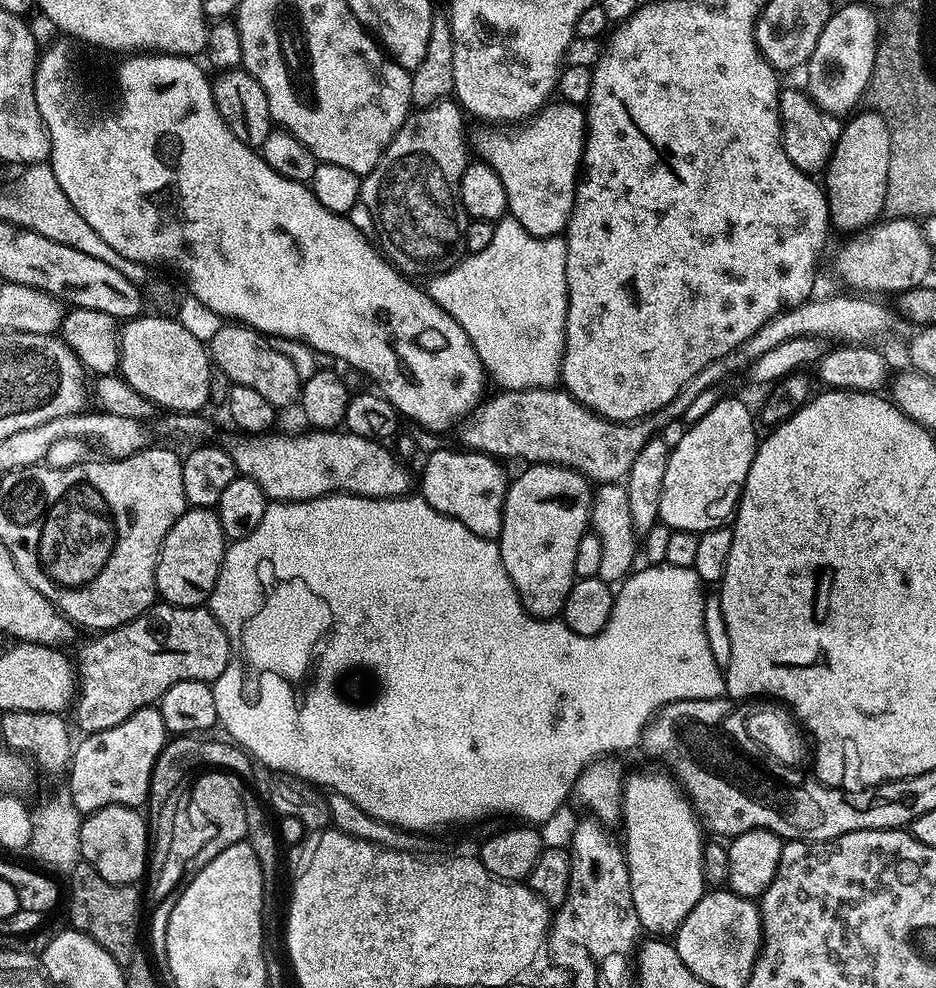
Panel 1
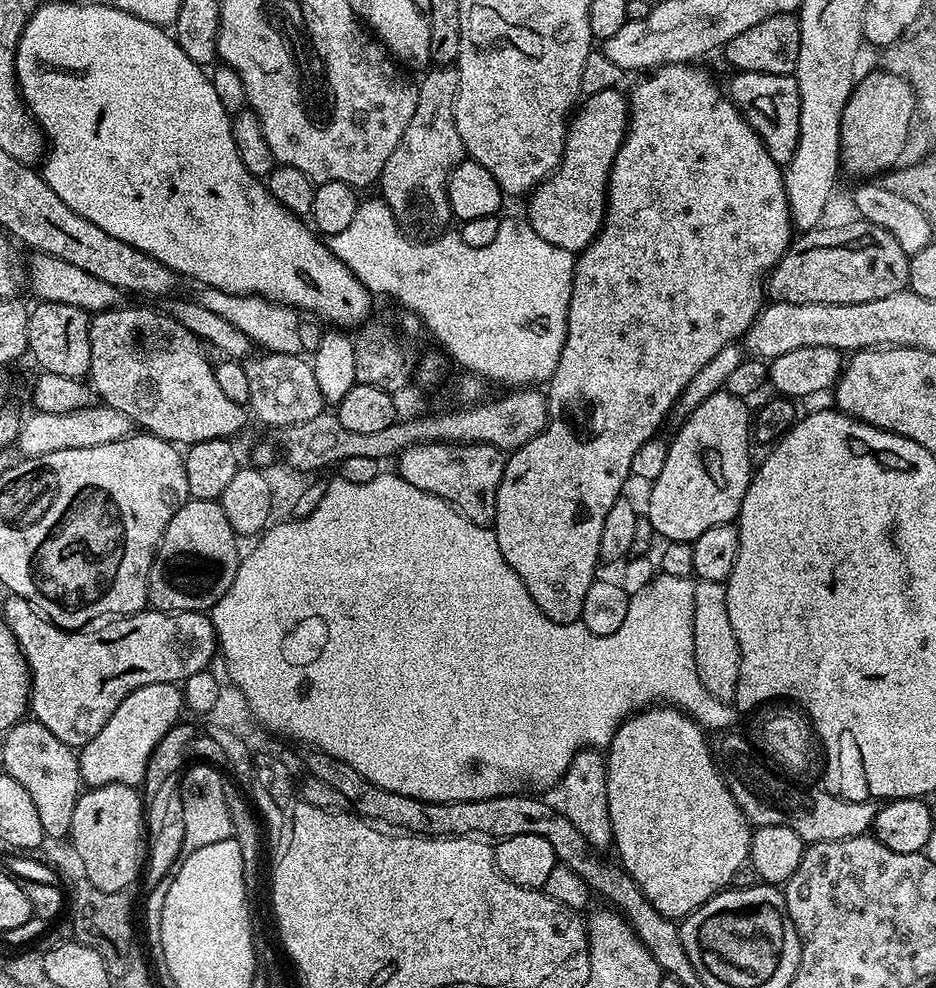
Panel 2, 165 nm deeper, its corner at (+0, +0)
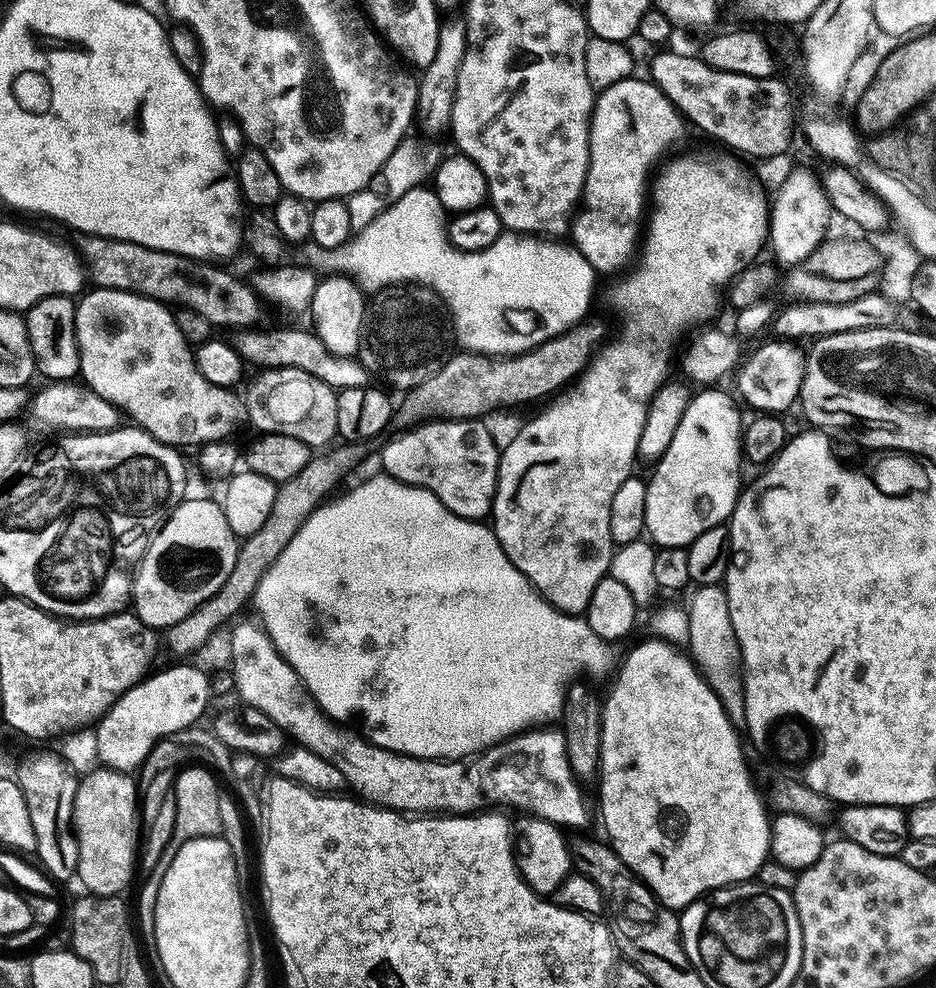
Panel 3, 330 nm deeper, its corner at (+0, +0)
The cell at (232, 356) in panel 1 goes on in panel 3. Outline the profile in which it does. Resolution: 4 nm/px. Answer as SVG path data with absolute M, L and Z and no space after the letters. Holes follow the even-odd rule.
M280 368L278 374L280 376L273 380L258 381L246 395L250 424L257 428L257 433L289 435L312 450L331 445L331 440L335 441L338 436L337 389L326 386L326 382L318 382L318 378L306 374L306 370Z

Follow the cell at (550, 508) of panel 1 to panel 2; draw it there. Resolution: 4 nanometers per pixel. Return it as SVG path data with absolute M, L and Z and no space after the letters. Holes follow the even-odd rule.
M695 63L686 64L663 64L660 68L653 68L633 86L632 92L628 96L628 132L624 135L622 146L618 150L618 154L614 158L614 166L612 173L608 179L608 207L604 213L604 224L600 228L600 233L584 247L583 252L575 257L576 265L574 266L574 278L572 279L572 293L570 294L570 306L568 307L568 325L566 326L566 342L562 346L562 354L558 358L558 366L554 370L551 380L546 384L546 395L548 401L548 410L552 417L549 419L545 428L532 438L530 442L526 442L520 449L513 451L511 455L505 459L504 473L502 474L502 482L498 486L498 498L496 499L496 522L494 531L498 538L498 550L502 550L502 558L506 558L506 562L514 570L514 574L518 574L518 578L522 578L522 582L526 586L526 590L530 594L530 598L534 598L534 602L538 606L538 610L542 610L542 614L546 614L546 618L550 618L559 624L574 624L579 621L582 614L582 602L586 602L586 590L590 590L590 586L598 578L596 572L596 564L601 563L600 559L600 543L602 542L602 525L606 523L606 514L610 514L610 506L614 506L614 502L621 499L624 483L628 480L628 475L632 472L632 463L636 460L636 455L640 452L640 447L655 434L660 428L660 423L667 418L675 409L676 402L679 400L682 390L686 390L686 382L690 382L690 378L694 378L694 374L698 374L698 370L702 370L702 366L706 366L706 362L710 362L710 358L714 358L714 354L718 354L718 350L722 350L726 346L737 343L741 338L747 337L748 329L751 328L756 320L756 315L760 313L761 308L766 304L766 281L775 264L784 257L784 251L794 239L794 225L792 220L792 212L788 207L787 190L784 185L784 175L781 165L774 162L774 158L770 158L770 154L766 150L766 146L762 142L762 138L753 130L748 120L740 113L735 102L723 87L716 85L716 80L704 68L696 68Z

